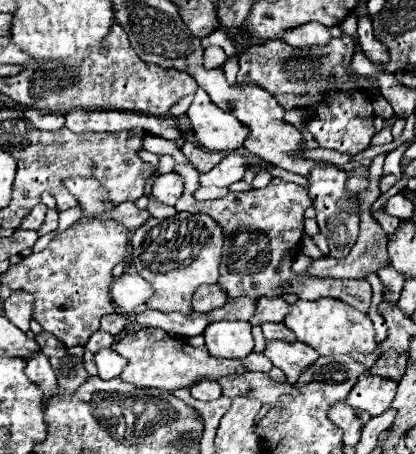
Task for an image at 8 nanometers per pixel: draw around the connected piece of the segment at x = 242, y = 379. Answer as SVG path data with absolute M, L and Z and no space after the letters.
M244 372L242 376L222 376L218 378L218 384L222 386L224 396L236 396L236 394L252 394L262 404L270 404L272 408L278 404L280 394L294 394L296 390L284 382L272 382L268 374L264 372Z

